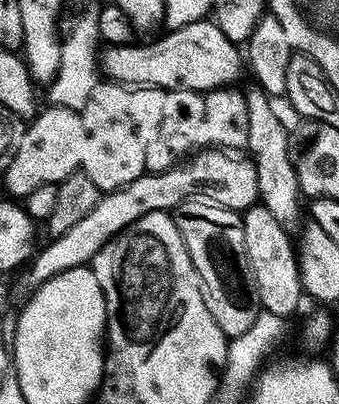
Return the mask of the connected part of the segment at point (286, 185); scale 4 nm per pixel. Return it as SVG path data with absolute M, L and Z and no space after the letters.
M252 87L252 90L244 93L244 98L250 115L250 131L246 149L258 171L259 200L268 208L270 215L274 215L274 219L291 223L300 213L302 194L298 175L294 171L294 165L288 154L289 130L284 130L279 115L272 110L273 102L263 89Z

